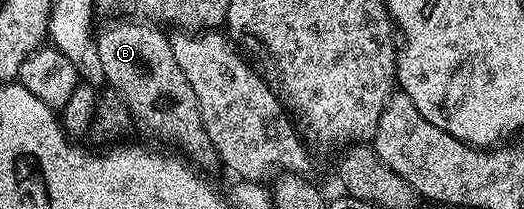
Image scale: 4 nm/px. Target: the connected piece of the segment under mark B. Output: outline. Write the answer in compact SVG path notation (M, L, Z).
M140 19L113 21L116 21L113 25L95 34L95 41L107 84L126 103L133 122L153 133L158 140L165 141L160 143L179 151L201 170L217 168L214 143L210 143L210 135L206 135L206 127L202 127L198 99L194 99L194 90L190 88L186 75L182 75L178 59L174 59L174 51L168 42L169 34L160 30L163 28Z

